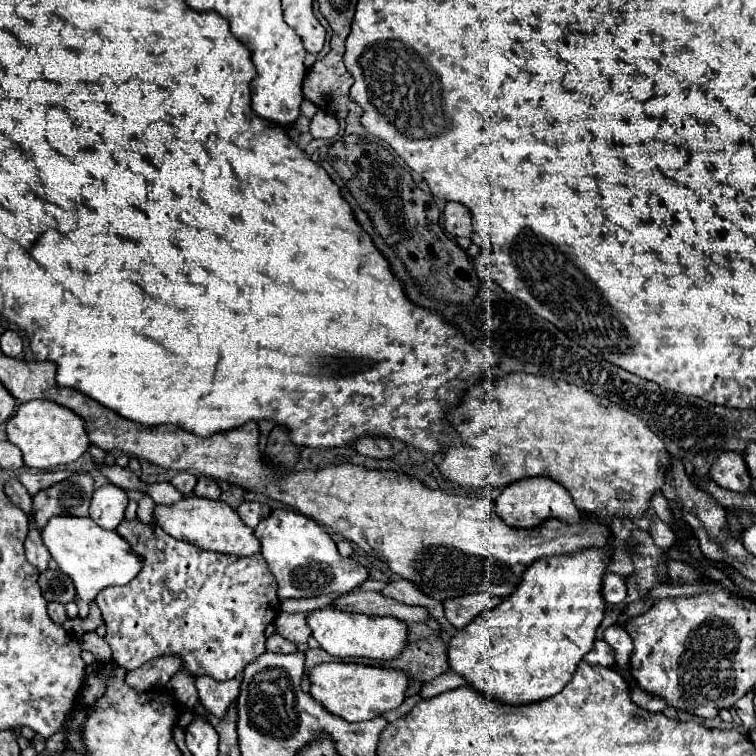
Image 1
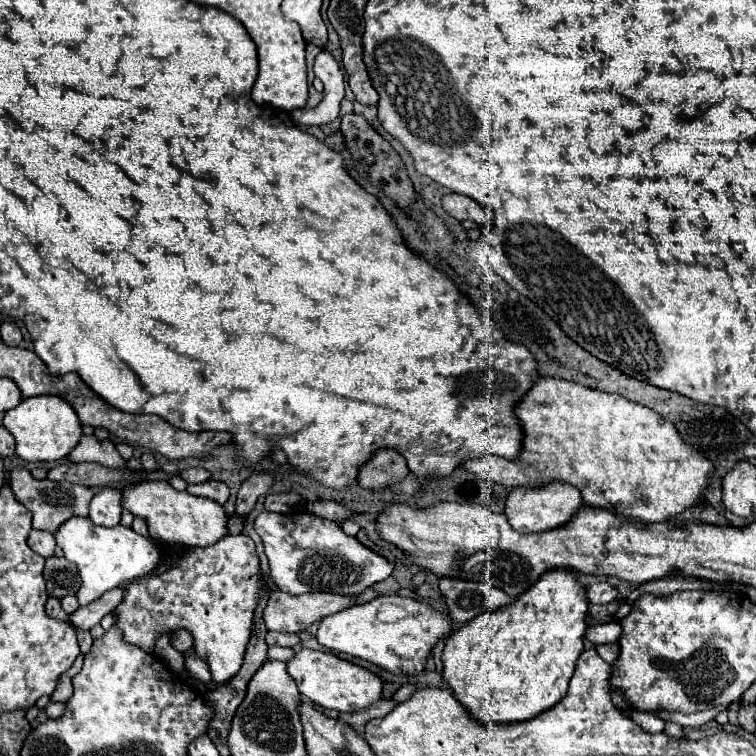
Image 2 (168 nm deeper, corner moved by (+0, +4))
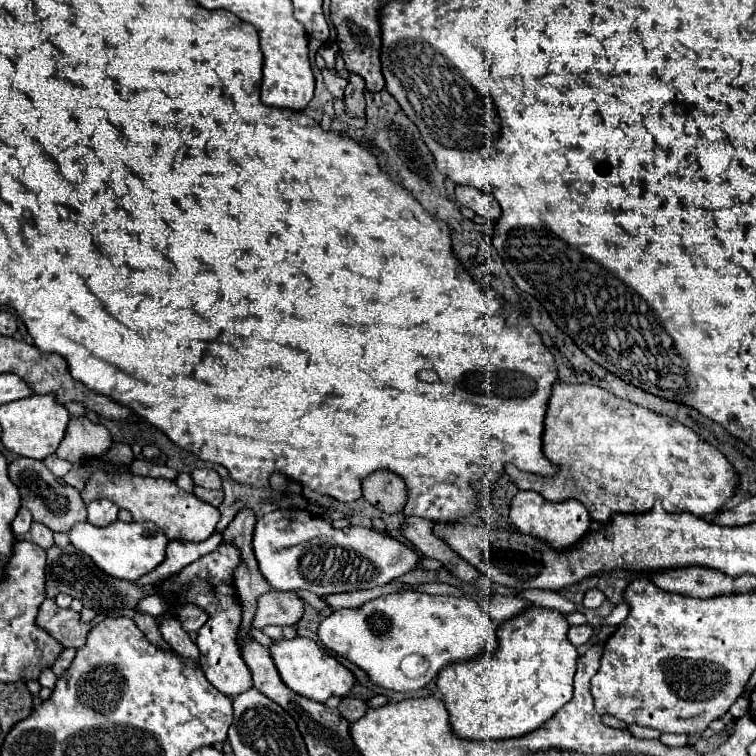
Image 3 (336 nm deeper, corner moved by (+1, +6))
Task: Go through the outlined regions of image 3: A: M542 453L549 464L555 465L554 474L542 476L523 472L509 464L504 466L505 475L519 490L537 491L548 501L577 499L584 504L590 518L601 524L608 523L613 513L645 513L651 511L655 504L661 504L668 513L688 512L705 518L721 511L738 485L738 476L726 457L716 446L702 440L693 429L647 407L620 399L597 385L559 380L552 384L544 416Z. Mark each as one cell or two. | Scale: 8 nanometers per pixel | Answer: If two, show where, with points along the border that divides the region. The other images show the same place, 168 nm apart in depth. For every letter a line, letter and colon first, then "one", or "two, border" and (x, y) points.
A: one

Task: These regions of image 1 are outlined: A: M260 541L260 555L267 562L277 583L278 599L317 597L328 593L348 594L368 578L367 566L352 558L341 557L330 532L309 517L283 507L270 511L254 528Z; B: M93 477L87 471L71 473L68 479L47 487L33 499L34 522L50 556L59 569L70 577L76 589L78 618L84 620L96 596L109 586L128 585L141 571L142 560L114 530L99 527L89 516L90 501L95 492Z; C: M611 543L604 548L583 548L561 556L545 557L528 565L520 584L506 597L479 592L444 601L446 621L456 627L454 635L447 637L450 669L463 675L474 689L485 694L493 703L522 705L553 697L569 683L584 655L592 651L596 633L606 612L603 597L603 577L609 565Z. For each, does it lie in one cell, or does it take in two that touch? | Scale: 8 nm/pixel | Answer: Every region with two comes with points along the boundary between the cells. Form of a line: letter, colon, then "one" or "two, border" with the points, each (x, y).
A: one
B: two, border (88, 516), (54, 515), (40, 528)
C: two, border (501, 598), (497, 604), (484, 610), (462, 628), (456, 630)

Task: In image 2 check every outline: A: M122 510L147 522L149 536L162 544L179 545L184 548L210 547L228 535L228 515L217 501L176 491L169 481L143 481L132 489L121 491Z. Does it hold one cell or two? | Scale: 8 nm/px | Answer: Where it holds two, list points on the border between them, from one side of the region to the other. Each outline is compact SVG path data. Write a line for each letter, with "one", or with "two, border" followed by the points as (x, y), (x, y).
A: one

